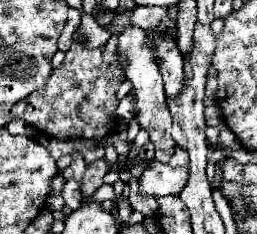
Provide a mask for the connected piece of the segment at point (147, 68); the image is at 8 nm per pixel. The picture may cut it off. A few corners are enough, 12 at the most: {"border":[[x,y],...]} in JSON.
{"border":[[137,26],[119,34],[137,122],[149,132],[155,160],[175,150],[165,90],[147,36]]}

